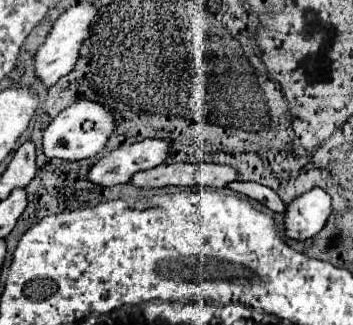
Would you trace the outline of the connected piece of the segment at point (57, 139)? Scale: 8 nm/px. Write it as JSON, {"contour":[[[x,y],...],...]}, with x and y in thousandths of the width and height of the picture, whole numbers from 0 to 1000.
{"contour":[[[246,302],[218,308],[195,332],[184,332],[122,406],[122,474],[139,486],[173,486],[173,492],[235,492],[258,486],[275,468],[297,455],[303,425],[314,418],[326,394],[320,351],[303,326],[269,320]]]}

